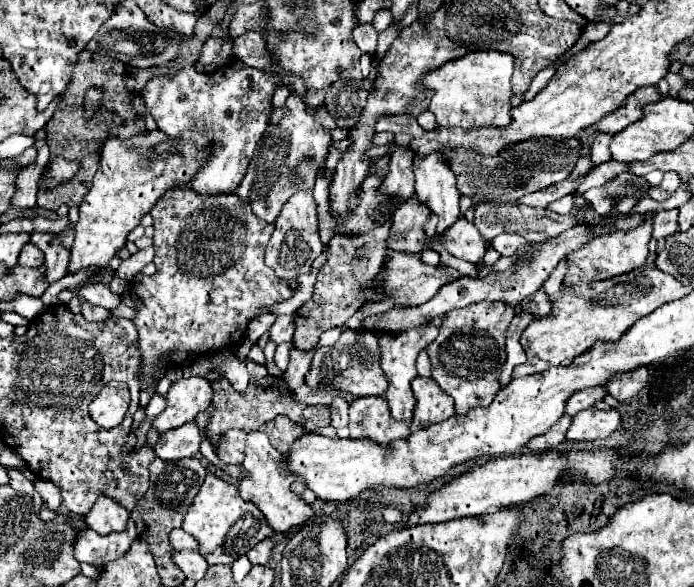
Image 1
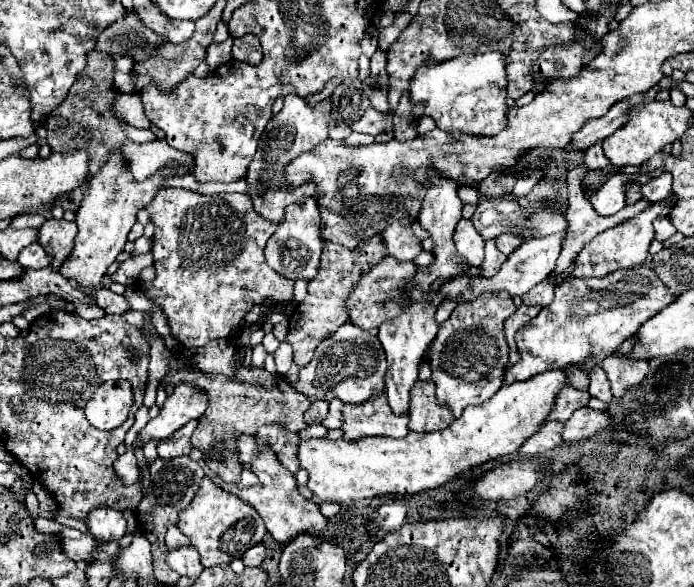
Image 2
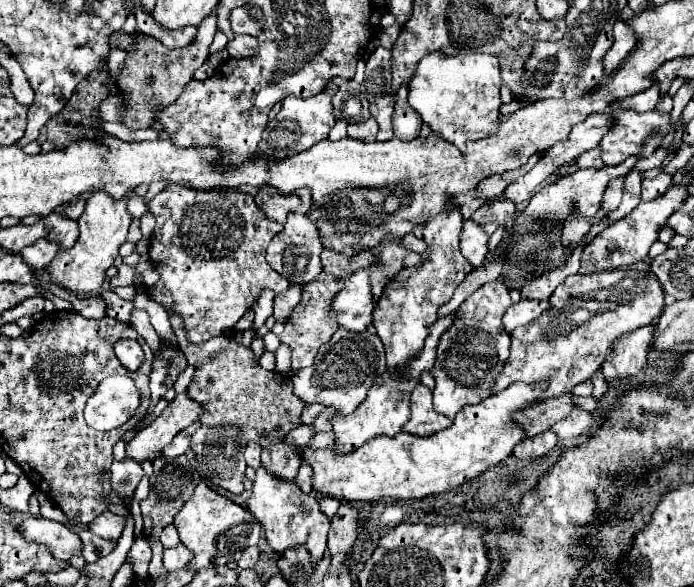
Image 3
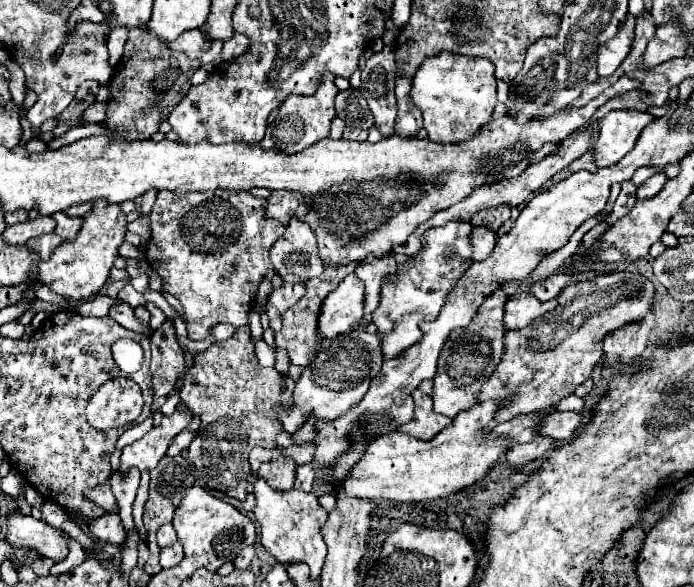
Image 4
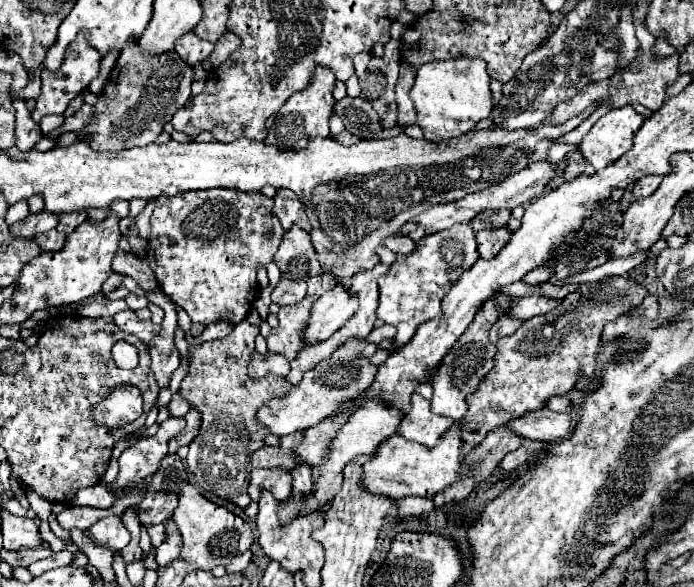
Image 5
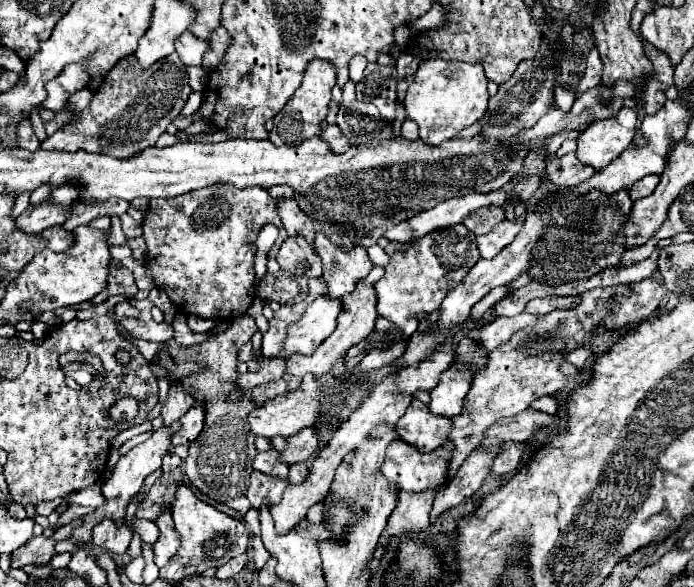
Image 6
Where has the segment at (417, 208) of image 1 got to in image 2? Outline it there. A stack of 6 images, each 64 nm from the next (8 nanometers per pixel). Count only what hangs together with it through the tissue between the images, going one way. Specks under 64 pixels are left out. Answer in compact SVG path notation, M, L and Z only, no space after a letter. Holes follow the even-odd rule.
M392 222L384 232L382 232L382 240L386 244L386 252L388 256L406 262L416 258L422 248L420 248L420 240L414 236L412 232L412 224L402 224L402 222Z

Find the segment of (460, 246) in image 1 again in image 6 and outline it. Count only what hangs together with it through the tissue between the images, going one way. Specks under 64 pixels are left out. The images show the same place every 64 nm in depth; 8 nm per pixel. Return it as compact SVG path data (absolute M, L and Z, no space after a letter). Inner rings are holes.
M524 210L524 214L520 214L520 216L516 216L516 222L502 220L502 222L496 224L488 234L478 236L480 256L482 256L482 258L492 258L492 256L496 256L506 244L510 244L510 242L516 238L516 234L520 232L526 214L528 214L528 210Z

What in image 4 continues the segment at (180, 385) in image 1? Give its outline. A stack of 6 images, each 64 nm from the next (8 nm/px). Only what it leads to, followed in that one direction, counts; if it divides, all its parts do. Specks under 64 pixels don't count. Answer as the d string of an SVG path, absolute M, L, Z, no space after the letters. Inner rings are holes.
M174 412L172 416L164 416L162 424L152 428L144 438L126 446L120 456L120 472L128 474L132 468L140 472L148 472L156 468L160 458L166 454L172 438L188 428L192 420L192 412Z

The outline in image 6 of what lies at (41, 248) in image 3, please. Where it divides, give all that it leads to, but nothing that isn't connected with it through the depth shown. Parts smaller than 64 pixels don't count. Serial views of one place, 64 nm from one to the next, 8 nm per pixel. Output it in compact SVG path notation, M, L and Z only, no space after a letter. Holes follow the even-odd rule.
M64 226L46 228L40 236L48 242L48 248L54 250L54 252L64 252L64 250L70 248L72 242L74 242L74 234L72 234L70 230L66 230Z

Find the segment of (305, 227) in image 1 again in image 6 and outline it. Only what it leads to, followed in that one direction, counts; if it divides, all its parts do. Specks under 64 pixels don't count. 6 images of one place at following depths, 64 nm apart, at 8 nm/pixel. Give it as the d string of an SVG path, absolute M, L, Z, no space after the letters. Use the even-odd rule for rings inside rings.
M300 236L286 238L286 242L278 250L276 260L278 260L280 268L290 272L292 276L308 276L308 278L322 276L320 256Z

